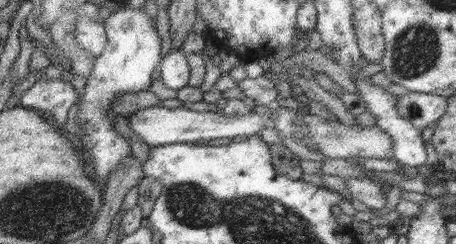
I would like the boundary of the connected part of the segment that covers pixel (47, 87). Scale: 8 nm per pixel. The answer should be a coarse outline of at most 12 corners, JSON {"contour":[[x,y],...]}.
{"contour":[[39,79],[18,106],[51,112],[62,129],[76,94],[68,81]]}

